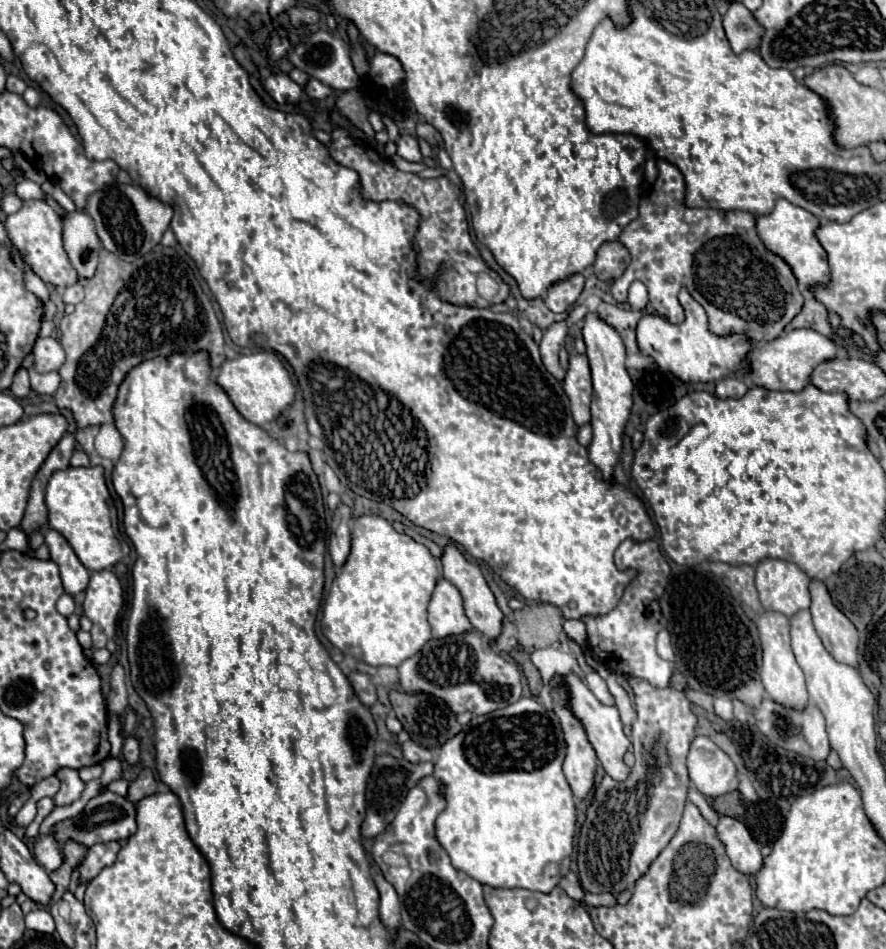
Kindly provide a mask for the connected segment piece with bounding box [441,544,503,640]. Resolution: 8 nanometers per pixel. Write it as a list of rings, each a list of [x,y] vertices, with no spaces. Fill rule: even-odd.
[[[447,544],[447,546],[443,548],[441,564],[443,564],[443,578],[449,580],[453,586],[457,586],[457,590],[461,592],[463,602],[465,602],[465,614],[467,614],[467,618],[471,620],[471,624],[473,624],[479,632],[483,632],[485,638],[489,638],[489,640],[497,638],[499,632],[501,632],[503,612],[497,608],[495,596],[493,596],[493,592],[489,590],[489,586],[487,586],[487,582],[485,582],[481,570],[479,570],[479,566],[473,564],[473,562],[469,562],[469,560],[463,556],[463,552],[461,552],[455,544]]]

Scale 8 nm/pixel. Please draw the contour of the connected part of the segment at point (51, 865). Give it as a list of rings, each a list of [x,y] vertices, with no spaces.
[[[43,836],[37,840],[35,844],[35,858],[39,860],[39,864],[43,864],[49,872],[57,870],[63,862],[63,854],[61,854],[61,846],[53,840],[53,836]]]

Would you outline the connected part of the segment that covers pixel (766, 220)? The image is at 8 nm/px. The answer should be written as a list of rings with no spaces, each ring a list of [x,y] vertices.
[[[777,200],[775,210],[765,216],[757,216],[757,232],[763,240],[763,244],[773,252],[779,254],[791,268],[795,278],[809,286],[809,288],[821,288],[829,284],[829,264],[827,264],[827,252],[819,244],[815,230],[821,226],[821,220],[807,212],[805,208],[799,208],[787,200]]]

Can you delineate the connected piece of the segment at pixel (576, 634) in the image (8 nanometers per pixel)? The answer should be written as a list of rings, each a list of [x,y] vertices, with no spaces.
[[[565,620],[565,634],[577,642],[581,648],[587,648],[587,628],[581,620]]]

